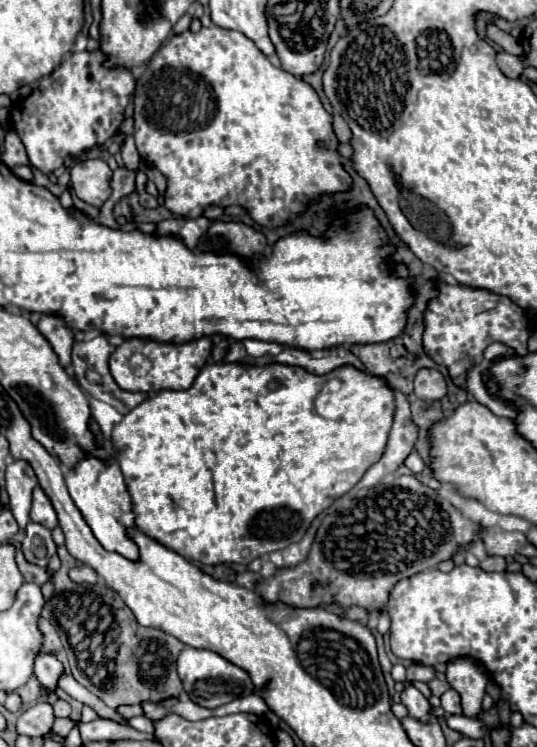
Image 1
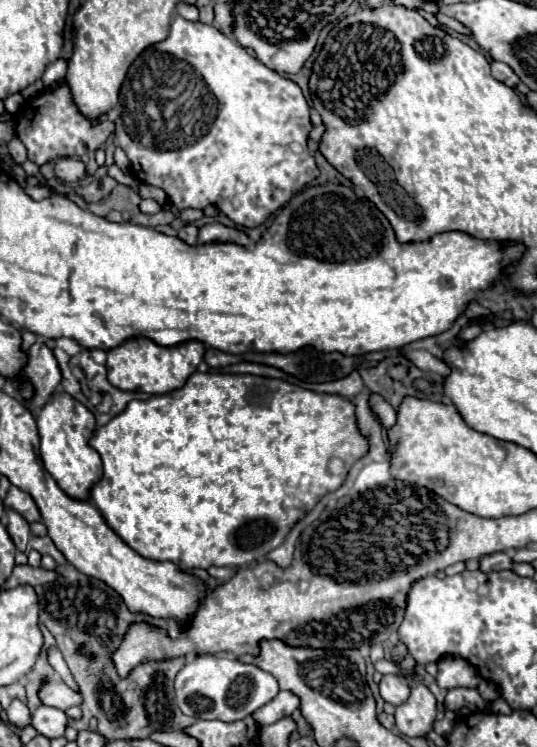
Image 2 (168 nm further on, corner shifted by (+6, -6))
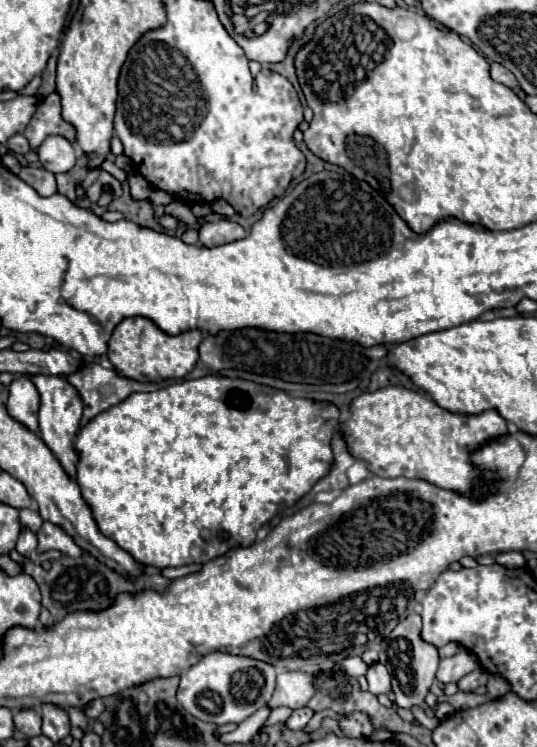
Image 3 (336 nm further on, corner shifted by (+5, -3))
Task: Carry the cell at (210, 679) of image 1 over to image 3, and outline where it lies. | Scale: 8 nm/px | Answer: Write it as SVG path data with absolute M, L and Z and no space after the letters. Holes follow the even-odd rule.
M209 653L181 675L177 701L197 719L223 725L241 723L265 707L275 691L275 669L269 663L231 653Z

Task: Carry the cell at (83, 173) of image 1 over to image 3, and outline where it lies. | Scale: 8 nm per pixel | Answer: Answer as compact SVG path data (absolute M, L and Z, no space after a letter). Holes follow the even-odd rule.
M59 135L47 137L39 147L39 161L51 173L67 173L75 165L73 145Z

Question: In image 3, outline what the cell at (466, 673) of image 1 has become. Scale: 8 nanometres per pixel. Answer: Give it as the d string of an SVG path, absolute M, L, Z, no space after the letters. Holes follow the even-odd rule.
M461 649L459 653L441 659L439 669L437 669L437 679L441 683L457 683L461 677L465 677L467 673L475 671L479 667L477 659L473 653L469 653L467 649Z

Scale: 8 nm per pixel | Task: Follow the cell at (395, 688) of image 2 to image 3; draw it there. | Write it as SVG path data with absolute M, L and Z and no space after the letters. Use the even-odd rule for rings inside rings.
M373 663L367 671L367 681L369 681L369 691L373 695L389 695L391 693L391 679L389 679L389 671L385 669L385 665L381 663Z

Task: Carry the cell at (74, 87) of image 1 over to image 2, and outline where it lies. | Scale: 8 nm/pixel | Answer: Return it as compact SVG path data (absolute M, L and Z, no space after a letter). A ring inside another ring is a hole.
M66 84L56 90L44 90L42 94L38 94L34 100L28 102L26 114L28 116L18 116L16 136L28 148L28 158L38 166L42 166L48 160L94 152L114 132L114 124L106 116L100 118L98 124L92 124L90 120L86 120L76 110L76 104L72 102Z

